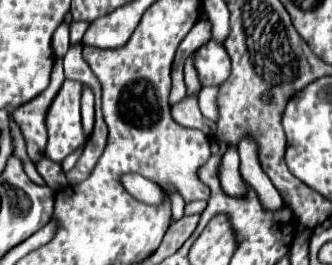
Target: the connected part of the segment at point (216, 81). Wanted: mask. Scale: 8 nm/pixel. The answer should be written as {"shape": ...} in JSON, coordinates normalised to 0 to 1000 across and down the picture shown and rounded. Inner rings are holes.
{"shape":[[[654,155],[617,162],[605,185],[593,185],[581,215],[581,245],[593,260],[605,328],[630,321],[666,321],[696,283],[696,238],[678,177]]]}

